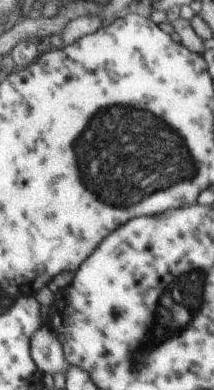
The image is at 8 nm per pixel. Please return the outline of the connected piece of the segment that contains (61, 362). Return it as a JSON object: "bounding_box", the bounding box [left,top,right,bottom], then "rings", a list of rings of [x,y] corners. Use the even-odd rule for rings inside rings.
{"bounding_box":[31,323,68,374],"rings":[[[48,323],[36,330],[31,342],[32,358],[42,374],[66,374],[68,363],[66,362],[58,335]]]}

